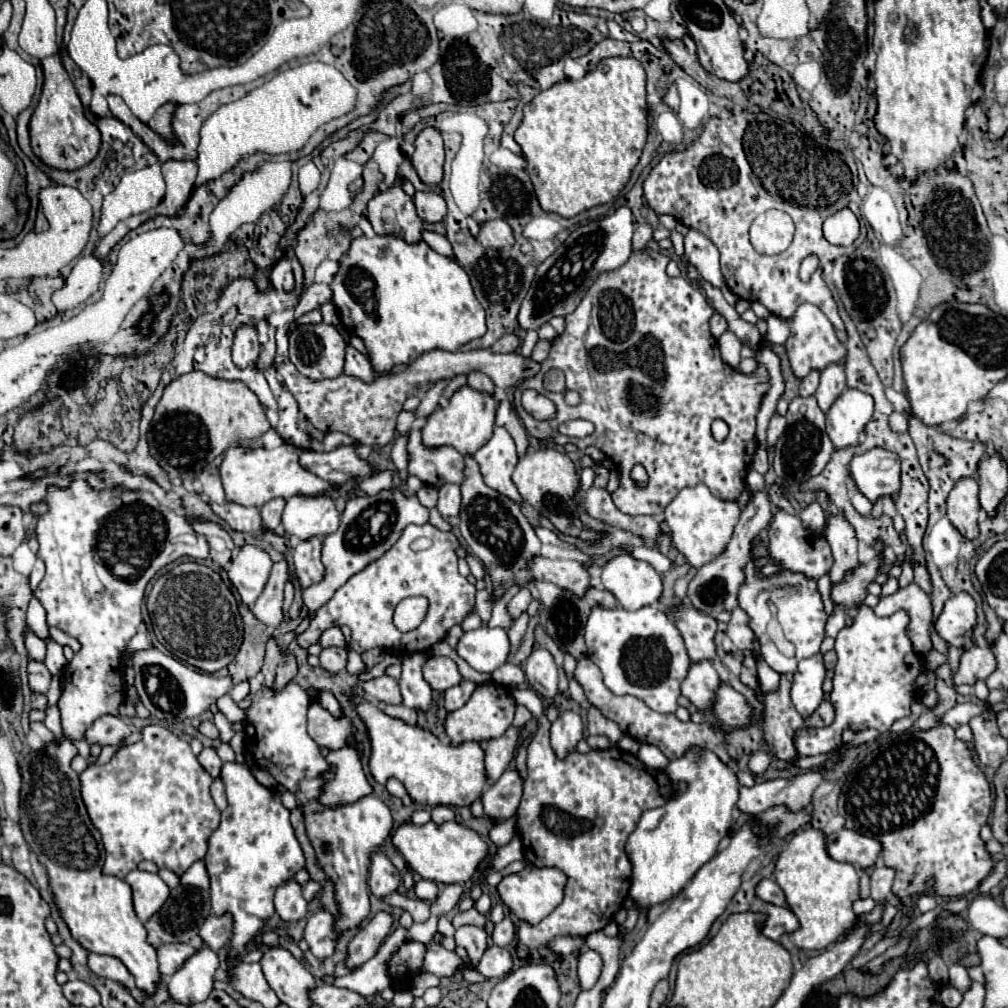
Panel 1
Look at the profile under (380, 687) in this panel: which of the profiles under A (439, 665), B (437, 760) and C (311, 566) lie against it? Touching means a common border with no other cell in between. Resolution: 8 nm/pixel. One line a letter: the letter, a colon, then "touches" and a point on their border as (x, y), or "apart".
A: apart
B: touches (370, 698)
C: apart

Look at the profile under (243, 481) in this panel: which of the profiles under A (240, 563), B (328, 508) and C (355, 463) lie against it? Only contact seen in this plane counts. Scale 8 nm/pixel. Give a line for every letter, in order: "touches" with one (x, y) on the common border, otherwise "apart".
A: apart
B: touches (306, 495)
C: touches (313, 472)

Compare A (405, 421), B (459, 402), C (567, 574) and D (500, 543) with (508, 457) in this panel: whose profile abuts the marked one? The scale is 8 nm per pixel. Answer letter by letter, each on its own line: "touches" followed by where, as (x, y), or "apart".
A: apart
B: touches (486, 440)
C: apart
D: touches (490, 485)

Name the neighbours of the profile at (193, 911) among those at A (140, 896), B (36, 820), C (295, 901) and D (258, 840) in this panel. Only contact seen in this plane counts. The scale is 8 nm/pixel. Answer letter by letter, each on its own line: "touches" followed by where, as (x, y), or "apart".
A: touches (160, 908)
B: touches (146, 936)
C: apart
D: touches (210, 901)

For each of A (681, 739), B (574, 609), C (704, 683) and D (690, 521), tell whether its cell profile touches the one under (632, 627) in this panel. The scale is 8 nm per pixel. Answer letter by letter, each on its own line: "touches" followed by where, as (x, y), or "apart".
A: touches (624, 694)
B: touches (586, 621)
C: touches (684, 678)
D: apart

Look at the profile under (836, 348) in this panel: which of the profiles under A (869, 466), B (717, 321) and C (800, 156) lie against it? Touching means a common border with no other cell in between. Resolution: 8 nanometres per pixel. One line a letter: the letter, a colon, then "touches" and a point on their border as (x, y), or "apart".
A: apart
B: apart
C: touches (825, 316)

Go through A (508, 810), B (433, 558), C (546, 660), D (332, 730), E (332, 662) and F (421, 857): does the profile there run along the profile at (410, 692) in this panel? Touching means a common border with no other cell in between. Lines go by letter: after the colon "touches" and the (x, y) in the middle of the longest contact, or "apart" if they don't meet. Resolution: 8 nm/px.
A: apart
B: touches (415, 653)
C: apart
D: apart
E: apart
F: apart

